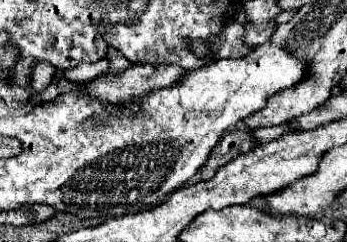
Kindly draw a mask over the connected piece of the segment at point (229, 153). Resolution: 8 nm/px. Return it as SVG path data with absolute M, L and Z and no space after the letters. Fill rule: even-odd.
M229 130L229 132L225 132L223 138L219 140L219 144L209 154L205 166L201 168L201 180L211 180L215 176L215 172L223 164L227 164L227 162L235 160L237 156L249 152L253 146L255 146L253 138L245 130Z

